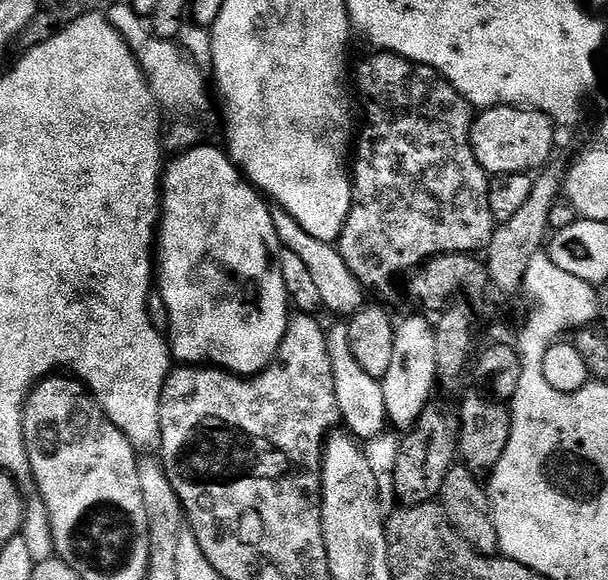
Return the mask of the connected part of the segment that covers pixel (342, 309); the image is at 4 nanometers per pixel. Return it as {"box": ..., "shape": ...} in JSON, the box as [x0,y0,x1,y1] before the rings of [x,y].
{"box":[272,210,366,317],"shape":[[[273,210],[272,220],[276,230],[277,244],[290,249],[290,253],[295,253],[305,263],[307,271],[310,272],[318,288],[320,305],[325,312],[328,310],[332,315],[350,317],[366,306],[366,299],[364,299],[366,289],[354,277],[354,273],[346,269],[346,261],[342,261],[339,246],[318,241],[318,237],[310,237],[310,233],[306,233],[306,229],[302,229],[302,225],[298,225],[298,221],[294,221],[294,217],[290,217],[290,213],[285,211]]]}

